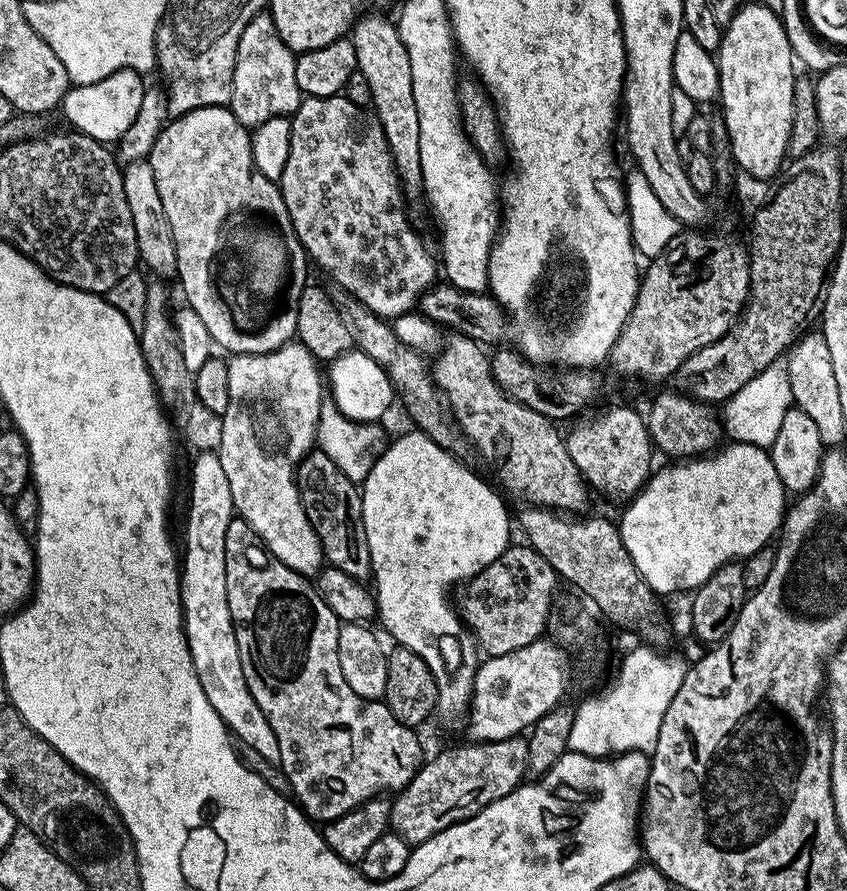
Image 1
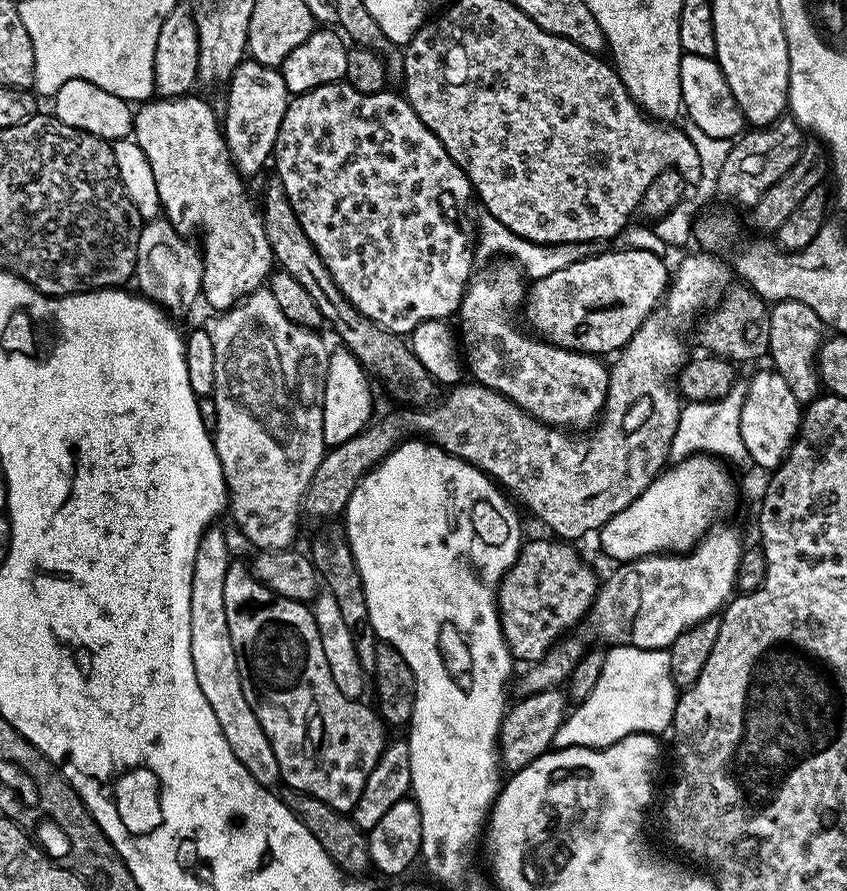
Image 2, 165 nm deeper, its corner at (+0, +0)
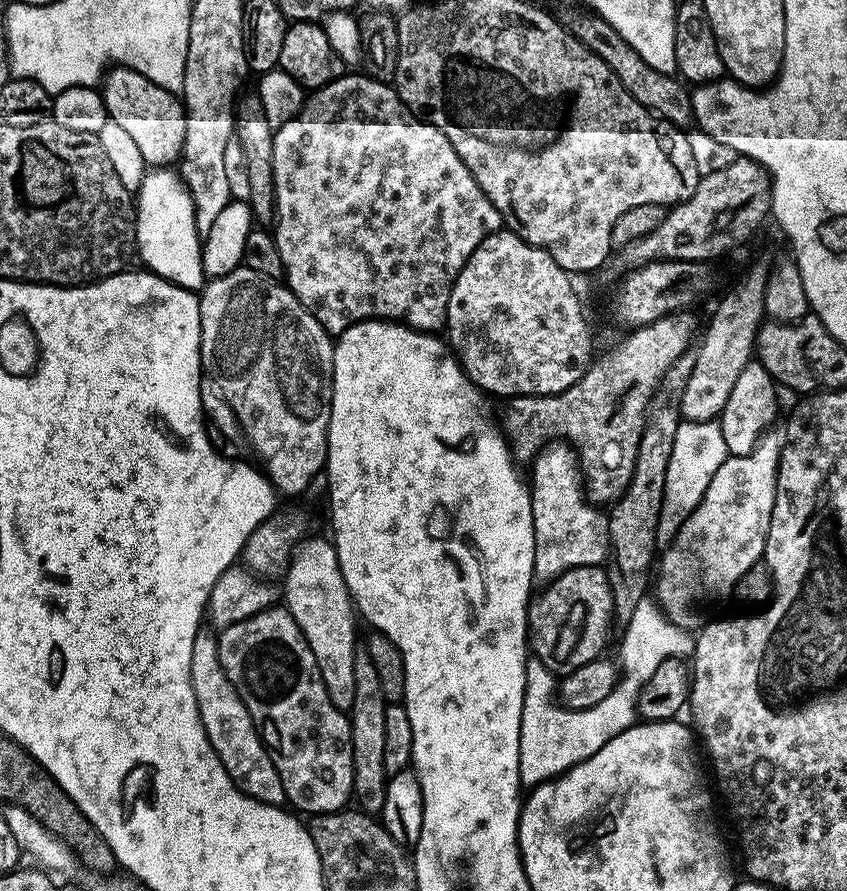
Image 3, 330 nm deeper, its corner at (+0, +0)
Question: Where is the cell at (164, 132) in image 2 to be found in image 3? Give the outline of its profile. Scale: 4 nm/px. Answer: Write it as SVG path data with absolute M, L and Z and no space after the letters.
M116 66L103 77L102 95L108 118L130 133L130 138L142 153L145 165L172 166L181 159L187 118L183 103L173 93L150 82L150 78L132 68Z

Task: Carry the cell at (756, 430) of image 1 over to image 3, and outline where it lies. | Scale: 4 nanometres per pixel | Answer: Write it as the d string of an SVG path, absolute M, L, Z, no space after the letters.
M717 419L702 422L681 421L678 433L675 434L670 464L667 466L666 489L663 490L662 510L659 512L656 534L659 543L669 543L676 536L686 518L699 506L705 496L710 479L728 457L726 440Z

